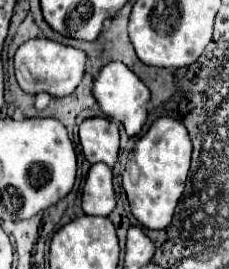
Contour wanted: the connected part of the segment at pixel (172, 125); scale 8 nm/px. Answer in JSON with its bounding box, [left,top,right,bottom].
[123,117,191,229]

